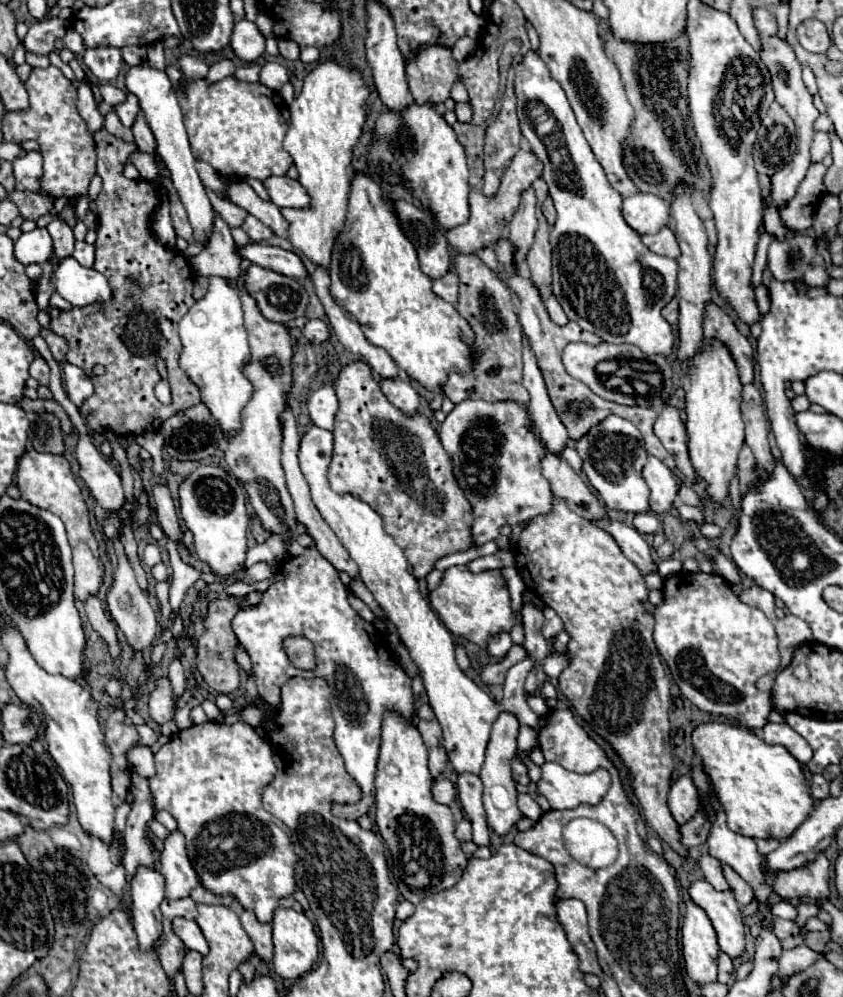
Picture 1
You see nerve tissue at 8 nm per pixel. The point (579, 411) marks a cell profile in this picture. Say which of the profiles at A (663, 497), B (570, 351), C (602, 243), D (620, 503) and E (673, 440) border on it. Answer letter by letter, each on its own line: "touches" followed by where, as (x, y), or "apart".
A: touches (662, 462)
B: touches (581, 380)
C: touches (587, 330)
D: touches (622, 418)
E: touches (662, 443)

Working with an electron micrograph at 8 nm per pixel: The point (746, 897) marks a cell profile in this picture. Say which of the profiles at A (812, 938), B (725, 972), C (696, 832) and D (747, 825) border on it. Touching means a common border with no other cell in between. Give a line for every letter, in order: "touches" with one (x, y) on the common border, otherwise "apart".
A: apart
B: apart
C: apart
D: apart

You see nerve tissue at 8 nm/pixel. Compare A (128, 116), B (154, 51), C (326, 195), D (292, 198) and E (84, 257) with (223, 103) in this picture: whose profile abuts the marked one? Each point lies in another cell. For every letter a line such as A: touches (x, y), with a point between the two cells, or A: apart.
A: apart
B: apart
C: touches (284, 137)
D: touches (273, 174)
E: apart

